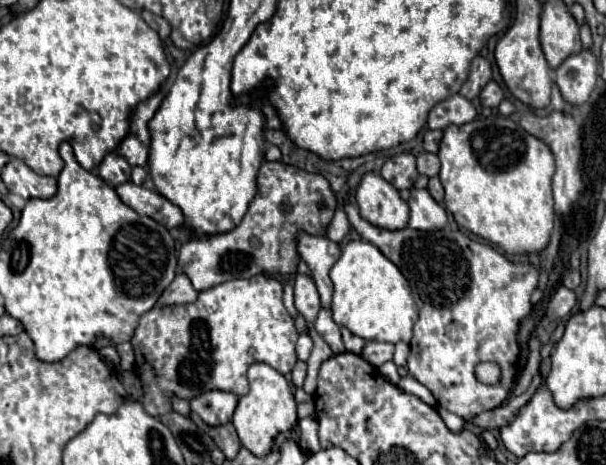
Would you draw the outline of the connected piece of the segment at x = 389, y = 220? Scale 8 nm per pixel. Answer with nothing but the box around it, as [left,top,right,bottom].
[355,172,409,228]

